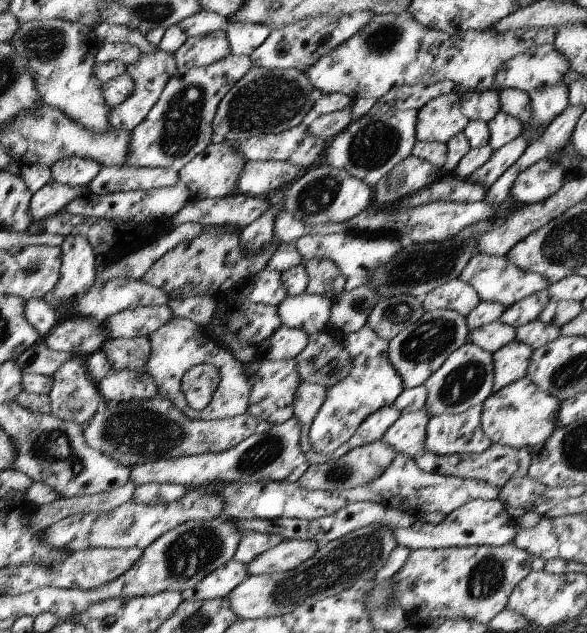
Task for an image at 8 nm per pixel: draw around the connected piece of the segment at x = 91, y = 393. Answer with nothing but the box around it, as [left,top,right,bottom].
[47,356,102,427]

